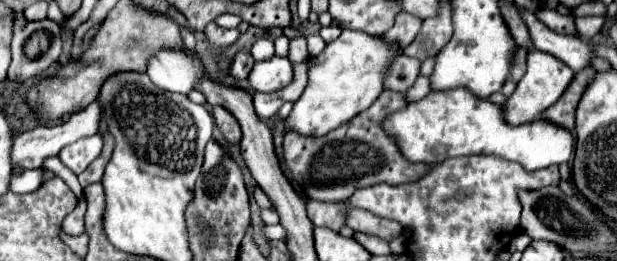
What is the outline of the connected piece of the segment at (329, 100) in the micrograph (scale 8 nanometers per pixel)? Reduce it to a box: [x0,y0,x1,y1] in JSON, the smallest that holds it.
[284,28,402,136]

